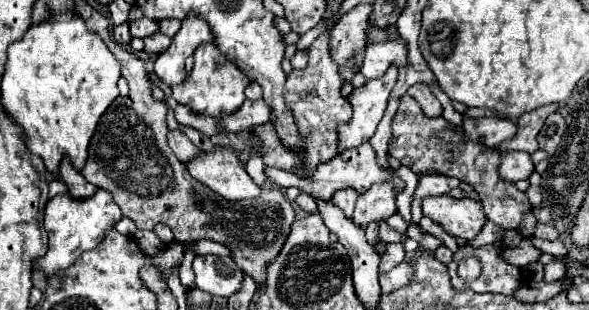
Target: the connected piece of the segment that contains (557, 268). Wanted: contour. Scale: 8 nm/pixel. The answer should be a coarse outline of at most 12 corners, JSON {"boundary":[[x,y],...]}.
{"boundary":[[560,261],[544,266],[546,283],[562,279],[566,273]]}

